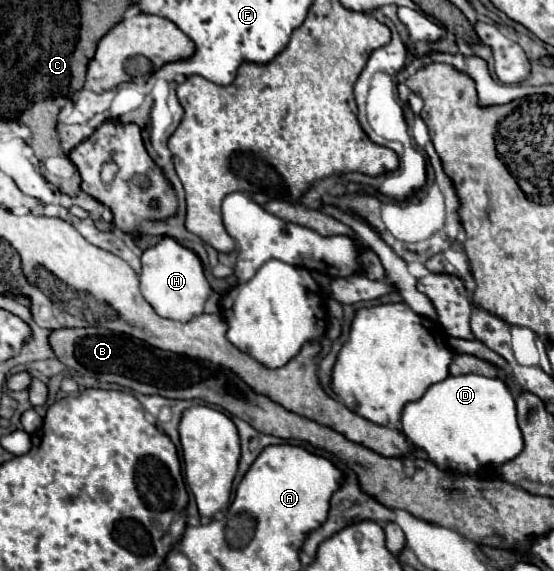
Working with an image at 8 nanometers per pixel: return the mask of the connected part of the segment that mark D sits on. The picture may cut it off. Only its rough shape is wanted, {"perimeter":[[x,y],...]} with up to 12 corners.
{"perimeter":[[449,375],[403,407],[401,433],[447,473],[523,449],[503,377]]}

